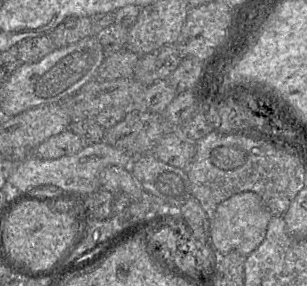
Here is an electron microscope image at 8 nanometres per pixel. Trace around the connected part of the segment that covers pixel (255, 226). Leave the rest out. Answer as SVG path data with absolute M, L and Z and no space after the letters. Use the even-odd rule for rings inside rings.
M237 193L217 206L209 222L210 245L218 256L229 253L248 256L263 242L272 217L256 193Z

